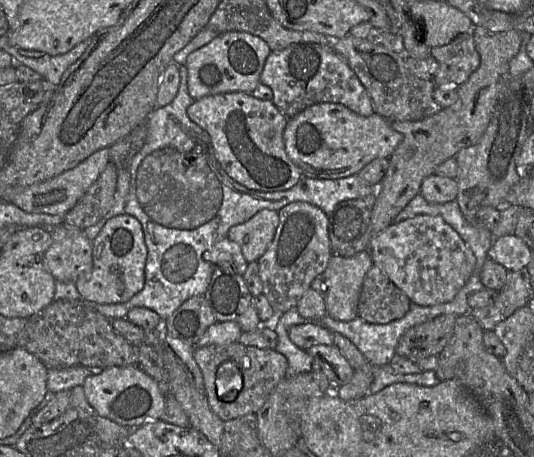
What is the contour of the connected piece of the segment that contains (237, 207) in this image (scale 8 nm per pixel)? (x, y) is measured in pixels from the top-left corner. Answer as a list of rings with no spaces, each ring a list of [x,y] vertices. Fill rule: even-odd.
[[[179,67],[180,84],[175,98],[166,106],[155,107],[149,113],[146,141],[128,164],[130,186],[124,214],[135,217],[143,230],[147,248],[144,286],[139,293],[124,303],[101,305],[84,302],[86,306],[94,308],[109,320],[125,319],[131,309],[143,307],[155,312],[162,321],[165,321],[188,299],[204,296],[210,282],[213,265],[203,259],[203,253],[225,238],[232,226],[246,222],[260,210],[279,211],[293,202],[307,202],[319,207],[325,214],[329,214],[338,203],[366,197],[377,189],[367,184],[357,174],[340,179],[302,176],[292,188],[277,192],[251,190],[237,183],[226,174],[216,160],[209,134],[187,115],[187,109],[194,99],[188,92],[187,68]]]

